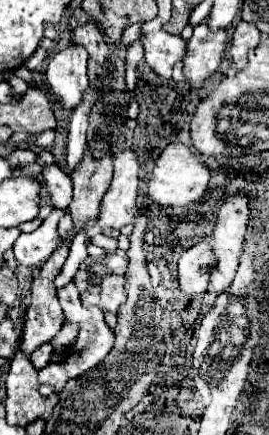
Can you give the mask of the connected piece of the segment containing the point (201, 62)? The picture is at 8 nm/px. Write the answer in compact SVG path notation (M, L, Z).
M207 17L195 27L193 37L187 41L187 57L183 59L185 75L191 85L201 87L203 81L217 71L227 37L227 31L211 31L207 27Z

